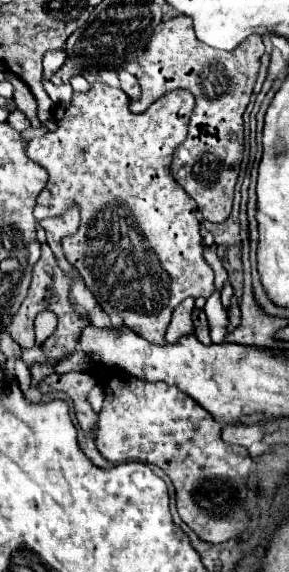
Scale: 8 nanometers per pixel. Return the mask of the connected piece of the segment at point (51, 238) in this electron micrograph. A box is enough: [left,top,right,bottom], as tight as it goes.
[39,205,79,283]

